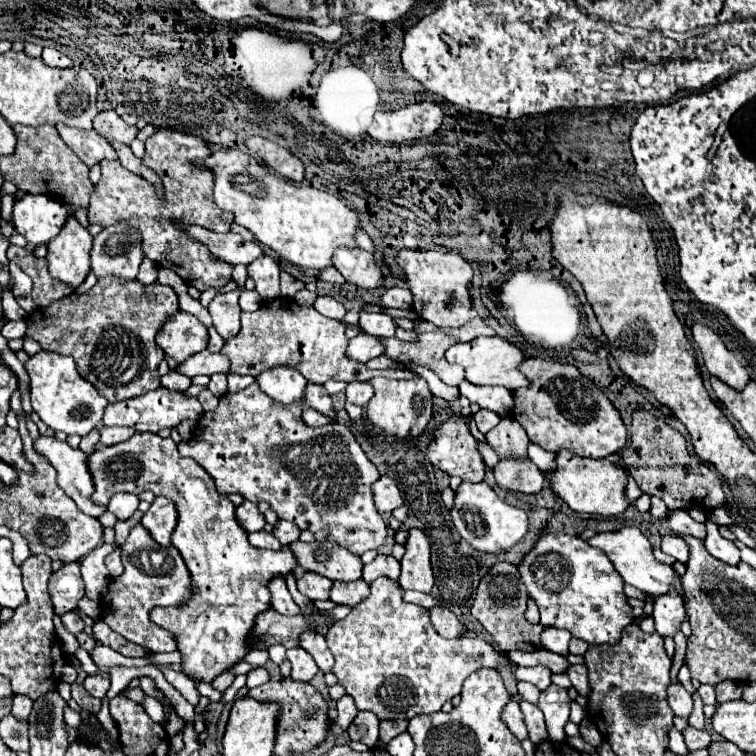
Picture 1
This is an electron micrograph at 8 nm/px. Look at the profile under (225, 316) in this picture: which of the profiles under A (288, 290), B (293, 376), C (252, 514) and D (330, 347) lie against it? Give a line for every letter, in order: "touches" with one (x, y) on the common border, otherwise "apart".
A: apart
B: apart
C: apart
D: touches (239, 328)

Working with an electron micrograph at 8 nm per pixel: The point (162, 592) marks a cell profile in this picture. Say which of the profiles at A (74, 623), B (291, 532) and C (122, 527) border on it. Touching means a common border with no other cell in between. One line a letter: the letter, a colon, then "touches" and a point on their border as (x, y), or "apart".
A: apart
B: apart
C: touches (128, 534)

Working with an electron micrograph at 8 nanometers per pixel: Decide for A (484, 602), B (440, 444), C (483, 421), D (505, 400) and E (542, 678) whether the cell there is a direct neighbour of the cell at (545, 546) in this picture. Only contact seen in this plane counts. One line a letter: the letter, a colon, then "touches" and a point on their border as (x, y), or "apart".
A: touches (522, 581)
B: apart
C: apart
D: apart
E: apart

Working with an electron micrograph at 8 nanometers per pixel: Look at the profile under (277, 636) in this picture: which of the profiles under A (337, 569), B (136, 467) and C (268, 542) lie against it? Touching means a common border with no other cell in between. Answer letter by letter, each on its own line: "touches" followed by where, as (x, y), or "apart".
A: apart
B: touches (253, 626)
C: apart

